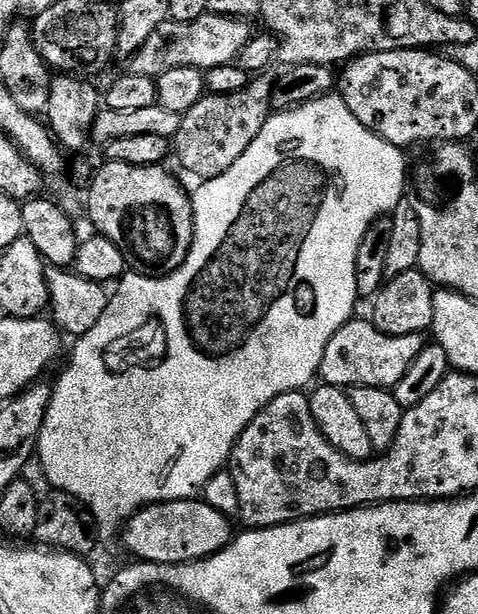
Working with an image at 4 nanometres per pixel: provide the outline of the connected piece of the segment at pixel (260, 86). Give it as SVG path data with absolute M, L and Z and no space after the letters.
M256 76L246 88L233 94L210 94L190 108L180 119L180 127L174 139L174 158L180 161L184 170L189 170L196 180L207 180L222 176L226 168L231 168L234 160L254 144L254 136L262 132L266 120L273 113L273 79L268 76Z

